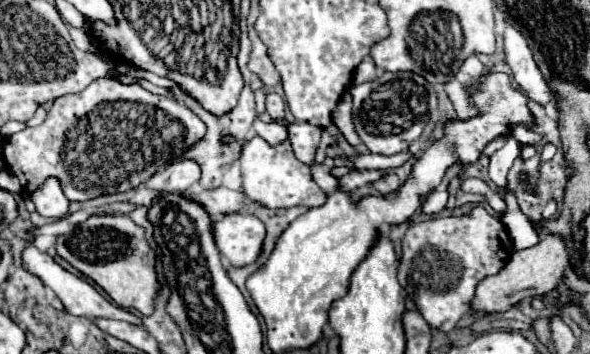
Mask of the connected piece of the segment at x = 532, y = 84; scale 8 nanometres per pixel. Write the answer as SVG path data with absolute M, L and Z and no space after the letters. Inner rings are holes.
M505 21L505 31L503 31L503 51L505 51L505 61L511 67L515 81L521 85L527 97L541 105L545 105L547 101L555 103L553 93L547 89L547 83L543 81L543 75L539 73L539 67L535 65L535 59L531 55L531 49L525 37L507 21Z

